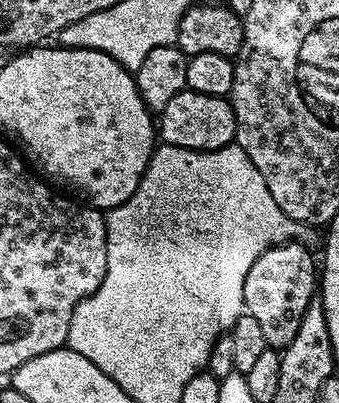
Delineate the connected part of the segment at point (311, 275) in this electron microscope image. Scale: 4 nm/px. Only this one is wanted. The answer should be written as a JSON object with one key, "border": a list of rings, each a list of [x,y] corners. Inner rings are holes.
{"border":[[[295,241],[269,247],[256,257],[256,265],[248,269],[248,281],[244,281],[244,311],[256,317],[267,348],[292,345],[292,337],[300,330],[300,321],[304,321],[308,305],[315,302],[320,275],[316,270],[316,255],[306,246],[305,242]]]}

